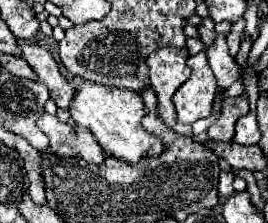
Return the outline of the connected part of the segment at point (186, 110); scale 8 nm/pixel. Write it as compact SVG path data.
M205 52L189 56L187 66L191 68L191 78L173 96L177 122L181 124L193 124L199 118L211 116L211 104L217 94L217 80Z

